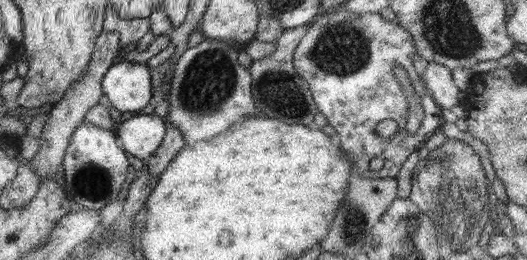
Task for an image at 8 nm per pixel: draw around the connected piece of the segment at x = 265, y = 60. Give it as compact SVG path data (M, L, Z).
M309 25L299 26L293 29L286 29L280 35L280 38L274 42L276 49L274 53L253 60L249 67L251 78L253 79L252 91L253 98L259 112L270 117L278 117L283 122L290 123L308 123L308 127L319 127L314 125L315 115L319 112L312 92L306 80L296 71L293 64L293 53L302 36L306 34Z

